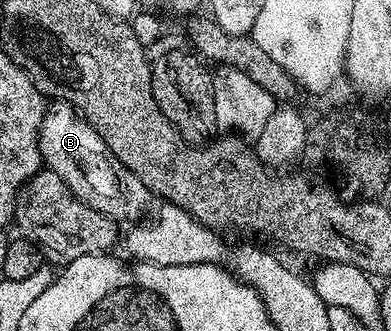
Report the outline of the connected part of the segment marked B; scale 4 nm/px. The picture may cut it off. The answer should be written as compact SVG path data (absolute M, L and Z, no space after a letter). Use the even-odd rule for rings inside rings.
M53 101L44 115L40 129L40 156L43 165L66 183L75 198L82 199L87 206L93 206L107 218L120 220L124 210L138 209L140 197L145 197L145 188L134 172L130 172L116 159L102 136L98 136L84 115L69 102Z

